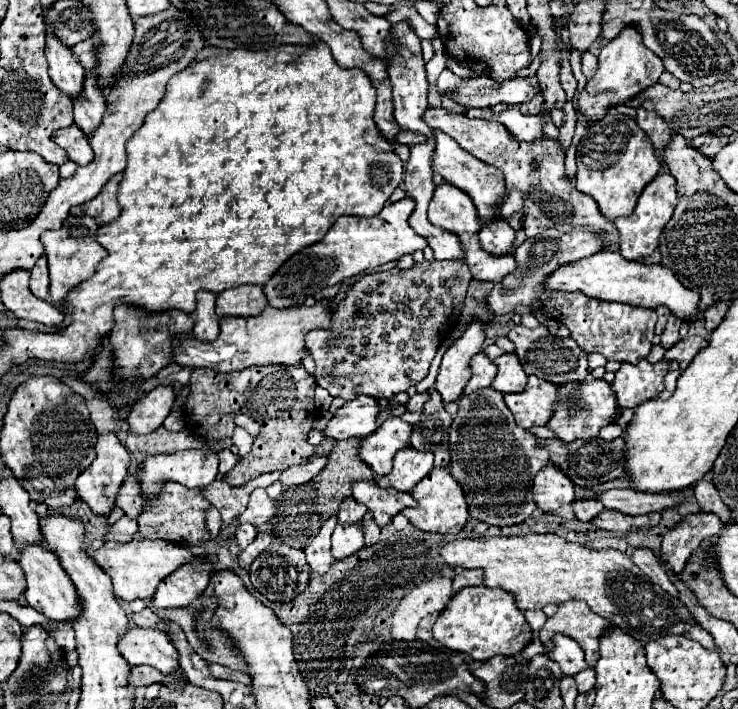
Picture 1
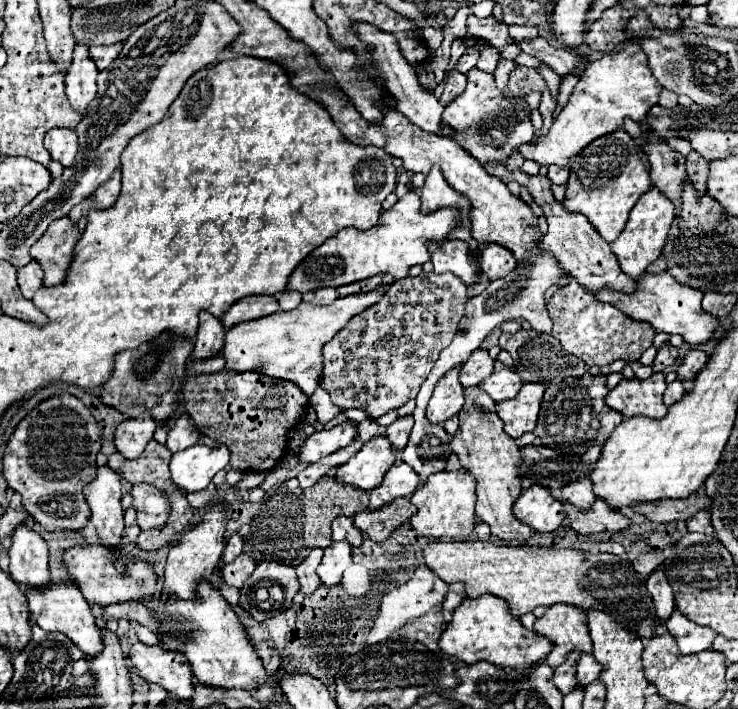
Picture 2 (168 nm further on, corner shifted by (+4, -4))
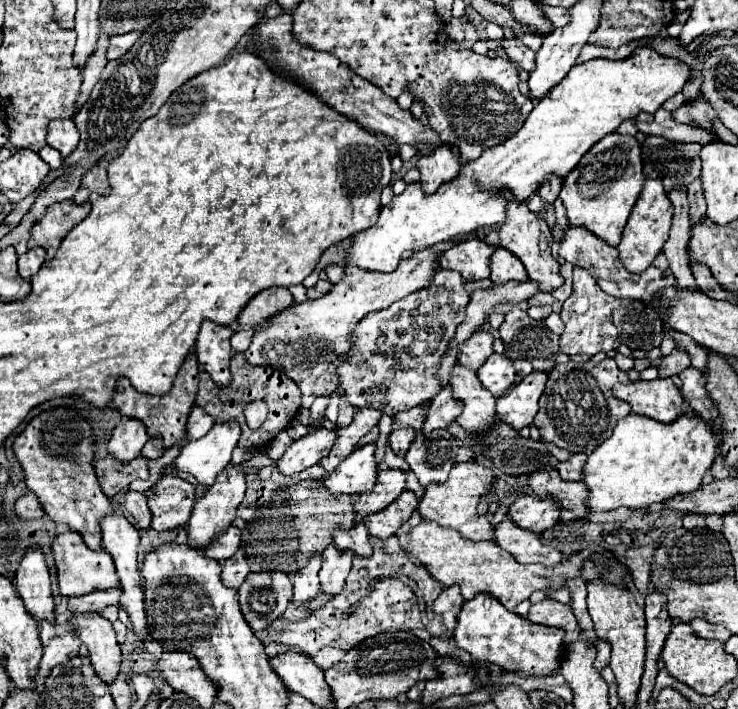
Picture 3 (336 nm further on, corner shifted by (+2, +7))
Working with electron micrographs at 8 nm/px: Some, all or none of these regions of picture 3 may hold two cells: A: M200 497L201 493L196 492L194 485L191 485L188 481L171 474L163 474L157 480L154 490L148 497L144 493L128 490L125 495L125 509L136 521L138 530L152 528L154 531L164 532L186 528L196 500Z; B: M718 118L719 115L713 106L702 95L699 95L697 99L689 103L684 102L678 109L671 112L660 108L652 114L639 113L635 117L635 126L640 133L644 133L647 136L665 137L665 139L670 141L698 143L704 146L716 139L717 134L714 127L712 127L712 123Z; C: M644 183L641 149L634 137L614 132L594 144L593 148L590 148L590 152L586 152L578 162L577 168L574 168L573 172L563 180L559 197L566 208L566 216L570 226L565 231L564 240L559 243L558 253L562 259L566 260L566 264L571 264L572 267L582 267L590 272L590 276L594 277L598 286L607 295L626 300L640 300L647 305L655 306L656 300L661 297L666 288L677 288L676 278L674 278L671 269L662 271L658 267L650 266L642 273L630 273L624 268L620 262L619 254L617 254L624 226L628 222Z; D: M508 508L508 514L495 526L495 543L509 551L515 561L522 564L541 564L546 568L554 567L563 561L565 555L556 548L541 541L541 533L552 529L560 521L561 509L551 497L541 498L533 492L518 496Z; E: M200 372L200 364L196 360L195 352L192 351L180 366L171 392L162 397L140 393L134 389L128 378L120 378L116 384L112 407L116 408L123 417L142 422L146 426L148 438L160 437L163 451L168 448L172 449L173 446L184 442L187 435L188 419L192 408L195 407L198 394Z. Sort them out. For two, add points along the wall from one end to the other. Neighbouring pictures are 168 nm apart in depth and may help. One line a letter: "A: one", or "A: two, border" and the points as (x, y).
A: two, border (147, 497), (147, 505), (151, 513), (151, 527)
B: two, border (671, 112), (671, 116), (677, 122), (697, 126), (709, 131), (715, 137)
C: two, border (570, 226), (586, 228), (616, 248)
D: two, border (507, 516), (518, 527), (540, 536)
E: one

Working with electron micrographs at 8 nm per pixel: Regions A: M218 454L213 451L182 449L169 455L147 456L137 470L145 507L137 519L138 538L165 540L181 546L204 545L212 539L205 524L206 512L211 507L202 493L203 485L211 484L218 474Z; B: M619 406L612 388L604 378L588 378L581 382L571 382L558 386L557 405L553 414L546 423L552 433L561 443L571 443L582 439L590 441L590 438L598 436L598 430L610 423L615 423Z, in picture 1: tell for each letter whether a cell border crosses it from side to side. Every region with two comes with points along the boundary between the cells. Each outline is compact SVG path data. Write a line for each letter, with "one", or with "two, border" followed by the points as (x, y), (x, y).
A: two, border (201, 488), (189, 488), (171, 481), (163, 484), (146, 500)
B: one

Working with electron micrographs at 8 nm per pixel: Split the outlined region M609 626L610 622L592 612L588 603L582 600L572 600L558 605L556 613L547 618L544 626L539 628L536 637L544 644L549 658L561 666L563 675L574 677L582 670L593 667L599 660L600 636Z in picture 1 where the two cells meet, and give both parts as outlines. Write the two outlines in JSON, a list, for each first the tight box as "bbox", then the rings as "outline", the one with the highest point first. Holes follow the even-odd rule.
[{"bbox":[536,600,610,667],"outline":[[[572,600],[558,605],[555,614],[548,617],[536,637],[547,651],[553,650],[553,637],[564,635],[577,642],[585,655],[586,663],[593,667],[600,658],[600,636],[610,626],[606,618],[592,612],[588,603]]]},{"bbox":[547,635,589,677],"outline":[[[564,635],[553,637],[553,650],[547,651],[547,655],[551,660],[558,662],[563,675],[566,676],[574,677],[589,667],[580,645]]]}]

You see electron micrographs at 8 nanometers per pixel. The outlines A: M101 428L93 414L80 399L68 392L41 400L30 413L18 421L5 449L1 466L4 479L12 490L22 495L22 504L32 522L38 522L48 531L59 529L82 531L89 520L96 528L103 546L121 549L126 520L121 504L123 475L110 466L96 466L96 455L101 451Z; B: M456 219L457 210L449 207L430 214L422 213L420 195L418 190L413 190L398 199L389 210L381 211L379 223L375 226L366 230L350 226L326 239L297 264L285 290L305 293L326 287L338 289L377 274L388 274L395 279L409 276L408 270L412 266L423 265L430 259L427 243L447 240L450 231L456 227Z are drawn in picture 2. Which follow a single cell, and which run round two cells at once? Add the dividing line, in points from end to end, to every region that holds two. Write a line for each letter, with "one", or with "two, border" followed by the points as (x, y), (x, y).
A: two, border (97, 467), (94, 477), (82, 488), (83, 498), (88, 506), (89, 519)
B: one

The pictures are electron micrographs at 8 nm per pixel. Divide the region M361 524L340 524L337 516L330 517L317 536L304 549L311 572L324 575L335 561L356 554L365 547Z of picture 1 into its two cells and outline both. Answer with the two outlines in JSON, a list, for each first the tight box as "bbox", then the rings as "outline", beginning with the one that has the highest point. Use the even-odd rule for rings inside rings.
[{"bbox":[304,516,338,575],"outline":[[[337,516],[330,517],[322,525],[322,529],[317,532],[317,536],[313,537],[304,549],[306,562],[308,562],[311,572],[315,572],[317,575],[326,574],[335,563],[331,553],[331,536],[336,524],[338,524]]]},{"bbox":[331,524,365,561],"outline":[[[336,524],[331,536],[334,561],[341,561],[365,547],[361,524]]]}]

